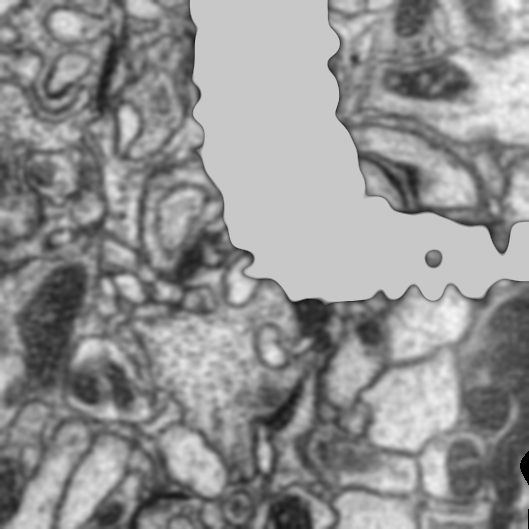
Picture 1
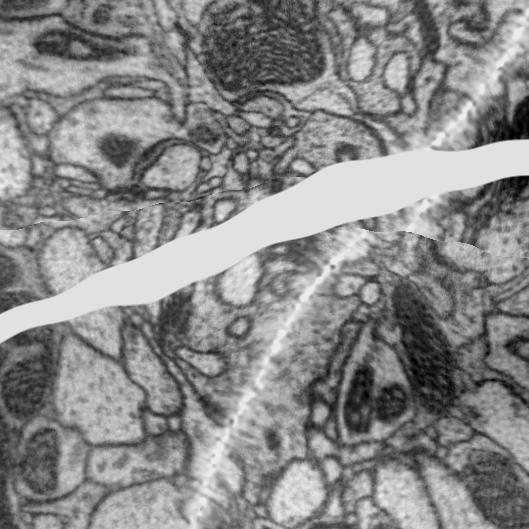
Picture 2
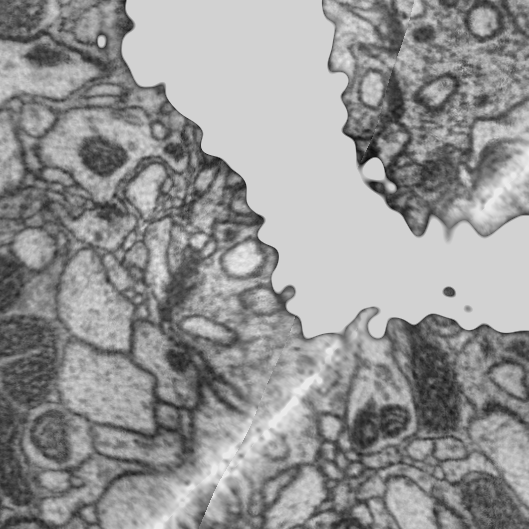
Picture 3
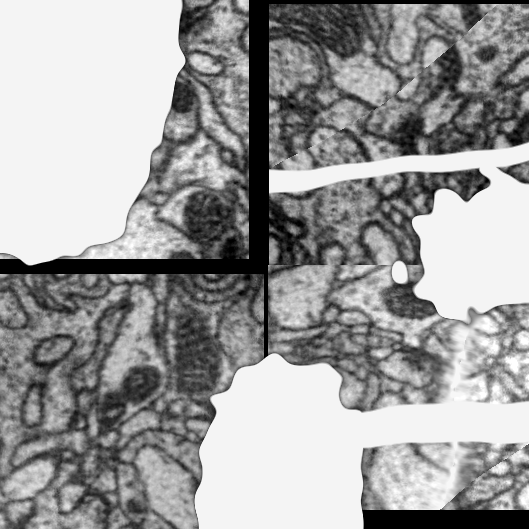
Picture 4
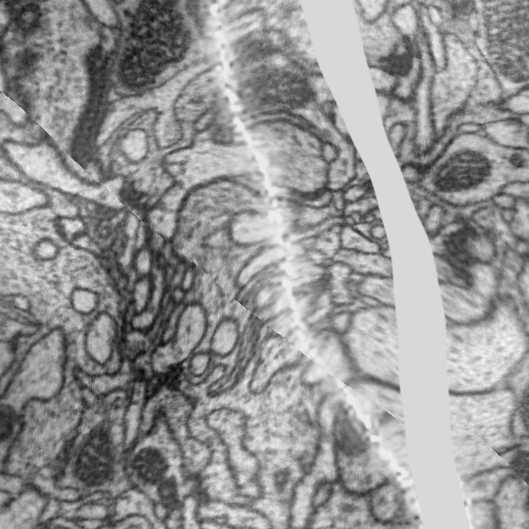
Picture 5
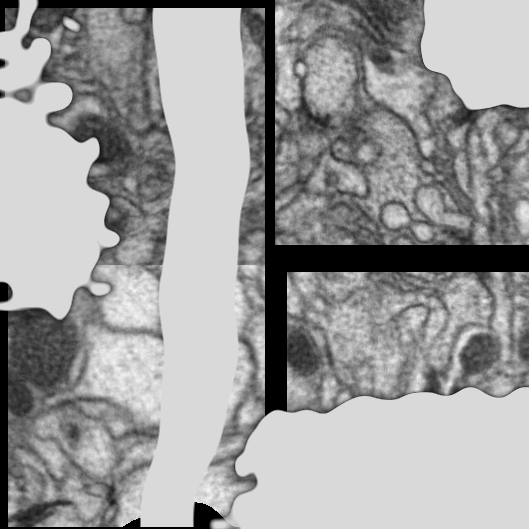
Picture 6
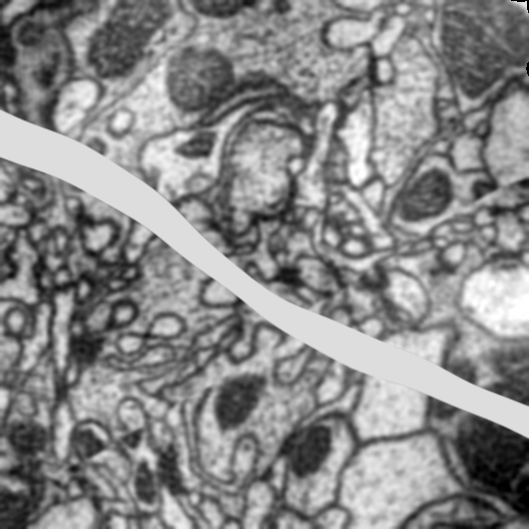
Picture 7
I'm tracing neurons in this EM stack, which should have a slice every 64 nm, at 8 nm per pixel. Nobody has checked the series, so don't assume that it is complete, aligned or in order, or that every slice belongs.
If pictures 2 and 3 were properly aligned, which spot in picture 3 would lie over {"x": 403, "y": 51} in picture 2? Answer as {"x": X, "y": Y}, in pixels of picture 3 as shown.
{"x": 377, "y": 73}

